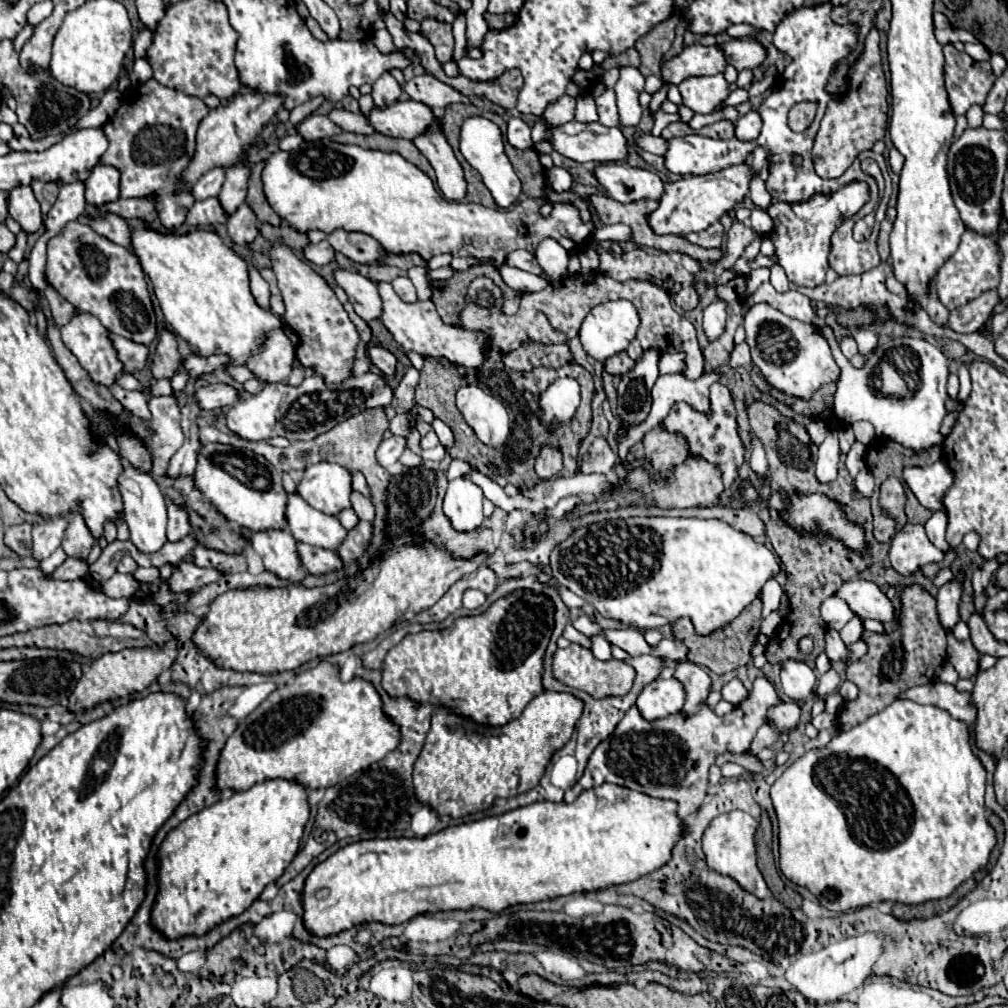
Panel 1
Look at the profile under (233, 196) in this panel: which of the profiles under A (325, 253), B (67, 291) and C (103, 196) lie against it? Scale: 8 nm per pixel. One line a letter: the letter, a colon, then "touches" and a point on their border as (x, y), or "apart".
A: apart
B: apart
C: apart

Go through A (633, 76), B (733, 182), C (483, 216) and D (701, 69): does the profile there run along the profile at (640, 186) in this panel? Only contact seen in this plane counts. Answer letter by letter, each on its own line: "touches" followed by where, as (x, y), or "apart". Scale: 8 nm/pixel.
A: apart
B: touches (661, 193)
C: apart
D: apart

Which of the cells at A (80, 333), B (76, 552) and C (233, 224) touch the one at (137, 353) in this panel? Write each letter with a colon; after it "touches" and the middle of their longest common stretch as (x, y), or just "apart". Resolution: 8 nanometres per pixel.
A: touches (115, 350)
B: apart
C: apart

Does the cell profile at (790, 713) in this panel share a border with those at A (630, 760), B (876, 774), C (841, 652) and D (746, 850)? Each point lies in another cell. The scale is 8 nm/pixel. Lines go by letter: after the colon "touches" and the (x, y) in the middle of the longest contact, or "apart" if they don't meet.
A: touches (768, 709)
B: apart
C: apart
D: apart

